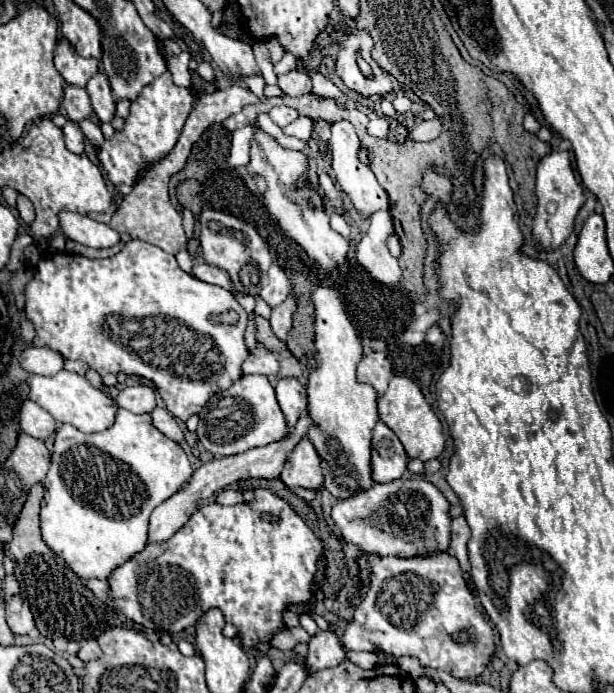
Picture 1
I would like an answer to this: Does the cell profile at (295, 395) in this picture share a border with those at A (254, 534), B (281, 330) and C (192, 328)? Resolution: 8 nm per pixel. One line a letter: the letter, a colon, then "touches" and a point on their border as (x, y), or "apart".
A: apart
B: apart
C: apart

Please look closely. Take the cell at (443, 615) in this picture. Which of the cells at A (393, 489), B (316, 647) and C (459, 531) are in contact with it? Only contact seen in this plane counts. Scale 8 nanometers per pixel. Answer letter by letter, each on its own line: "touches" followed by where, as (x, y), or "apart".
A: touches (411, 556)
B: touches (341, 646)
C: touches (460, 566)

